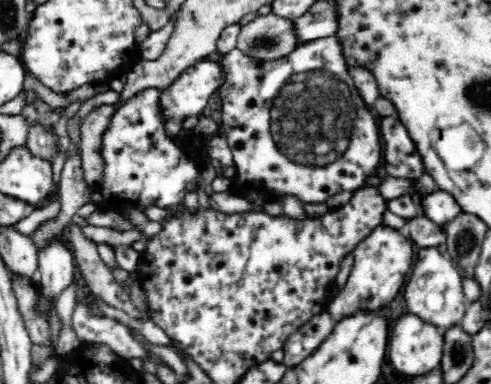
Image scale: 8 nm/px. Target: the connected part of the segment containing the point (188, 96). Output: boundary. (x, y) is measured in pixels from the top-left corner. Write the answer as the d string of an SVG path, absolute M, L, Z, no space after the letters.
M210 57L185 69L168 87L158 89L157 99L158 117L163 123L175 122L182 124L183 120L193 119L207 106L207 99L213 90L220 87L222 72L218 65L218 58Z

